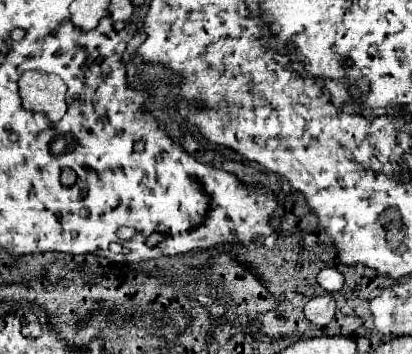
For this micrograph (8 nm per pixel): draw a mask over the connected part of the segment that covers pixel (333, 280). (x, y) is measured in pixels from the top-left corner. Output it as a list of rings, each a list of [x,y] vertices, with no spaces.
[[[326,267],[317,276],[317,281],[326,292],[336,292],[344,284],[344,276],[333,267]]]

